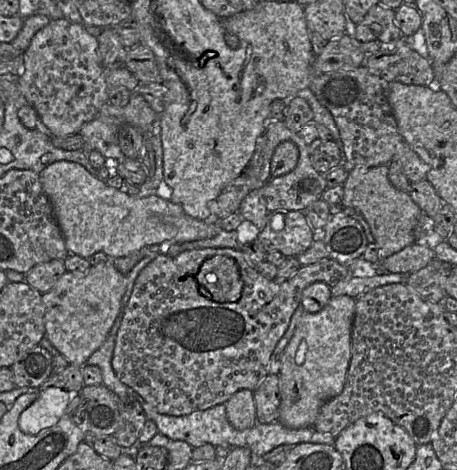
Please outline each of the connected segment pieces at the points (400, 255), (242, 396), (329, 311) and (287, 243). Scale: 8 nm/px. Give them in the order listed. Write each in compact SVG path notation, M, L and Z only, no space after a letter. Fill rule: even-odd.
M414 243L380 260L377 265L390 273L413 274L426 267L435 258L433 249Z
M252 390L237 391L226 401L225 406L227 419L236 430L245 430L257 423Z
M332 297L317 313L305 312L286 346L280 377L281 403L278 422L291 429L313 426L320 408L339 395L345 386L351 361L351 334L356 299Z
M277 210L268 213L256 242L266 252L279 251L288 258L308 250L316 237L304 211Z

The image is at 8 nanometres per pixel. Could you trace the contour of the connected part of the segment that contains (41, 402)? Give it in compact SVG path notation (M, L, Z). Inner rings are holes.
M47 387L40 389L38 398L20 415L19 428L21 429L21 431L23 431L26 434L35 435L38 434L40 431L55 425L60 420L61 416L64 414L72 393L77 392L69 392L58 387Z

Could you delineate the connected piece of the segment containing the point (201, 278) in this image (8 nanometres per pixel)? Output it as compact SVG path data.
M215 255L203 262L196 279L212 295L212 300L220 303L236 302L236 286L240 271L234 259Z

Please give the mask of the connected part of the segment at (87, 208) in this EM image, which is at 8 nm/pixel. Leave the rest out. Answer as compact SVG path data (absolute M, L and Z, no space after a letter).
M57 161L48 165L39 173L43 190L49 198L61 229L67 250L70 254L88 259L96 252L105 253L108 258L128 256L143 247L160 245L164 241L183 243L212 238L221 229L217 223L206 222L189 216L183 208L167 198L166 191L146 197L129 195L120 189L108 186L105 182L92 176L82 166L67 161Z

